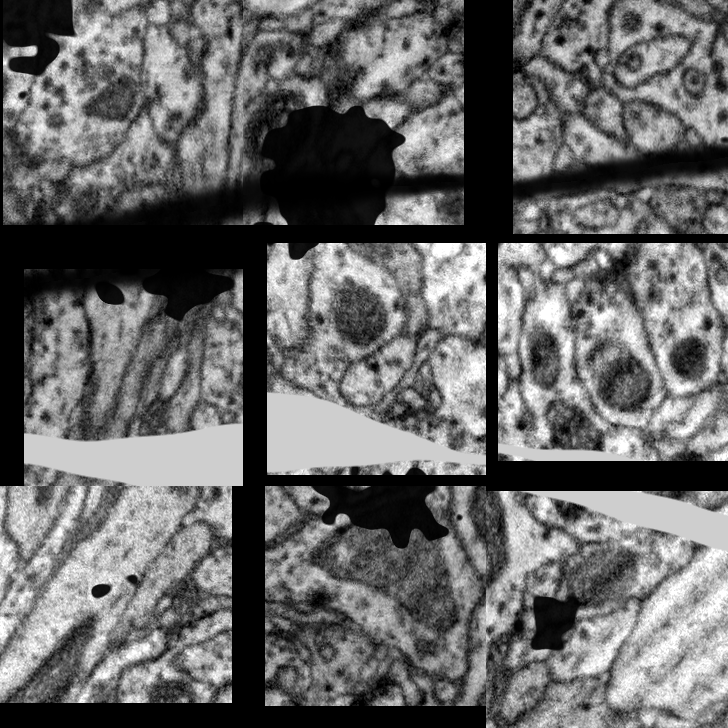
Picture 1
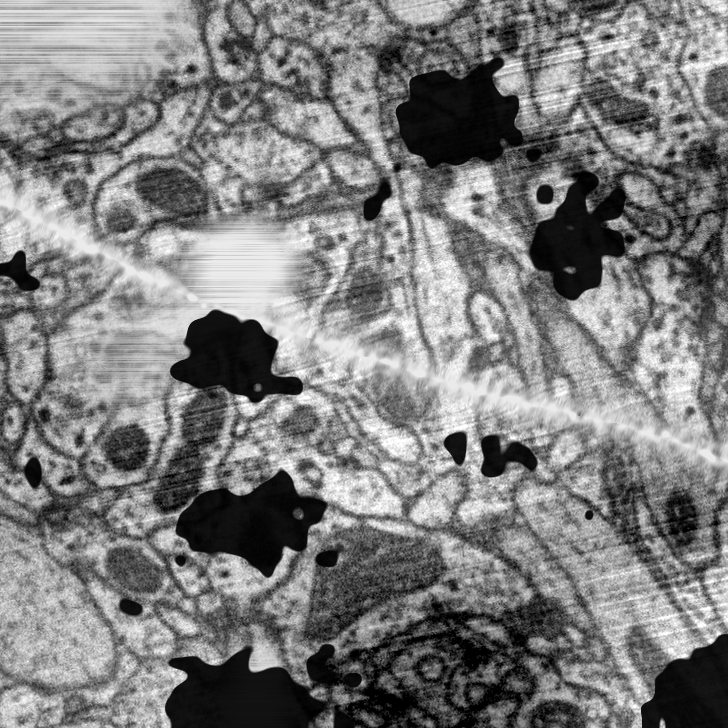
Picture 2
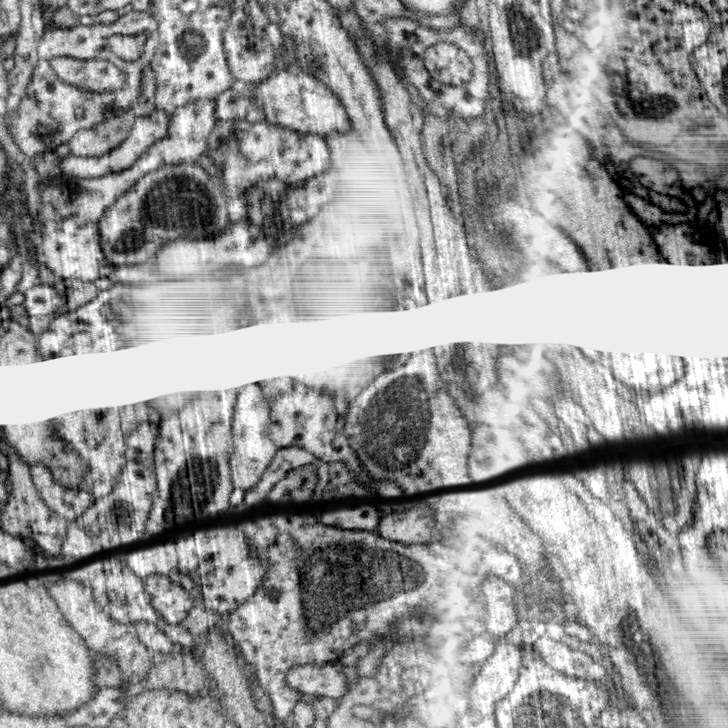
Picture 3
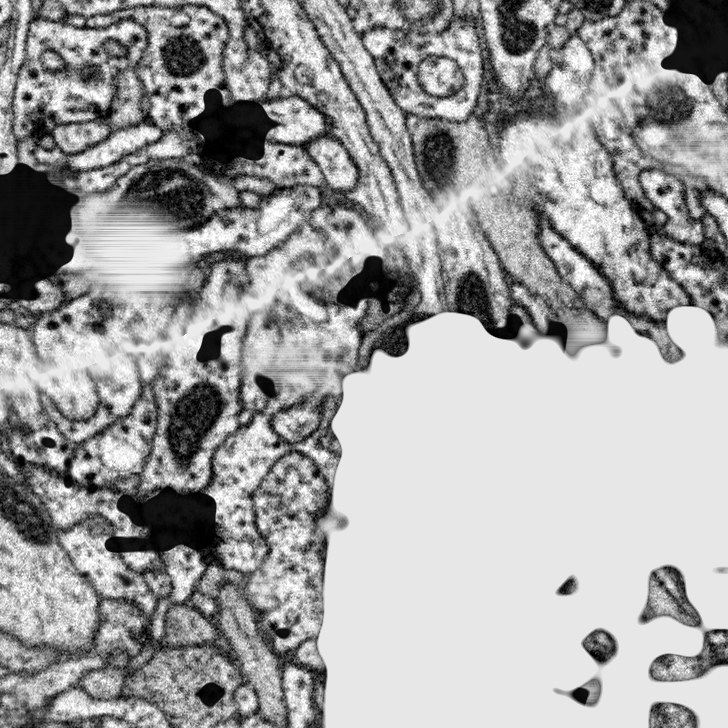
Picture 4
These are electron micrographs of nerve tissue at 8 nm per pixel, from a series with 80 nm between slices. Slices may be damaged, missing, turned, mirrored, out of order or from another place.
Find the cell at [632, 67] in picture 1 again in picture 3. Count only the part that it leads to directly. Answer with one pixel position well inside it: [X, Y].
[91, 76]

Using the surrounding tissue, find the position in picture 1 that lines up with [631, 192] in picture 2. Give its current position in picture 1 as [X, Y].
[93, 203]

